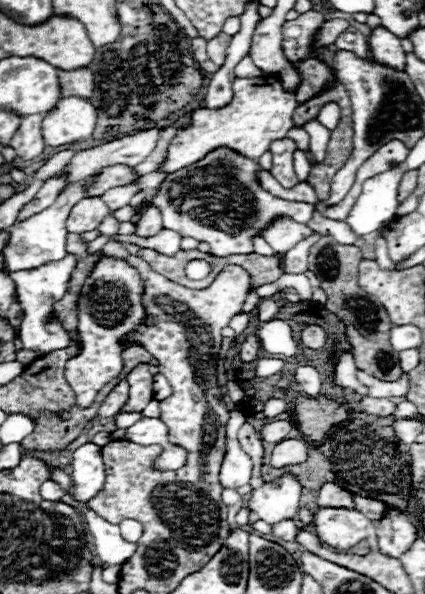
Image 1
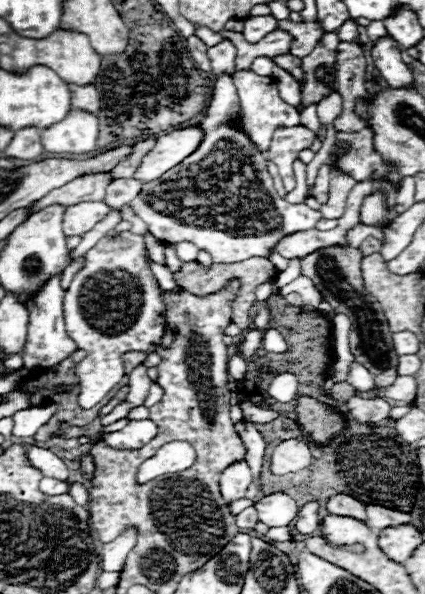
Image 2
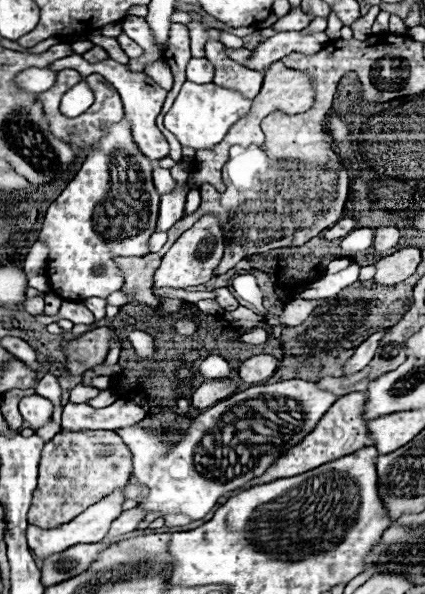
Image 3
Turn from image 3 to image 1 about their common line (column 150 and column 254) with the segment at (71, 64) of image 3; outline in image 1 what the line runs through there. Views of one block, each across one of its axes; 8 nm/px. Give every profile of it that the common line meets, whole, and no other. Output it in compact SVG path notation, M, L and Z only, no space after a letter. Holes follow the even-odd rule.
M270 76L258 80L236 78L232 84L232 102L222 110L198 110L190 130L180 132L168 148L168 160L160 168L162 172L176 172L202 160L216 148L232 148L238 154L258 160L274 140L286 138L286 132L294 128L292 114L296 110L296 92L286 92L280 80Z

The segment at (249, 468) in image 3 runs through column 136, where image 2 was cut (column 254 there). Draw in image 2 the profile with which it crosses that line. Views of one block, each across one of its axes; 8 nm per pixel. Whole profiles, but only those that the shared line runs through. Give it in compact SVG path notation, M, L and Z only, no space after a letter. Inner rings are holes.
M238 422L236 432L246 446L246 458L248 458L248 464L252 468L252 476L256 478L260 474L260 464L262 464L262 458L264 458L266 442L264 442L262 434L250 422ZM284 492L262 496L254 508L258 510L258 520L266 526L288 526L298 514L296 500Z

